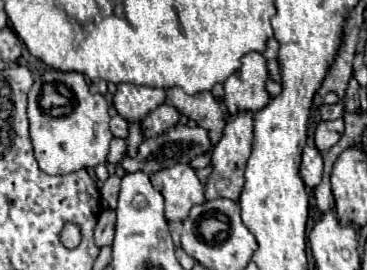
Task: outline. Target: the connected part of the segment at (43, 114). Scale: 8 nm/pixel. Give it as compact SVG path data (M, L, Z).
M44 72L28 92L28 120L34 156L42 172L68 174L106 162L112 140L108 104L104 96L90 94L86 78L80 72Z

